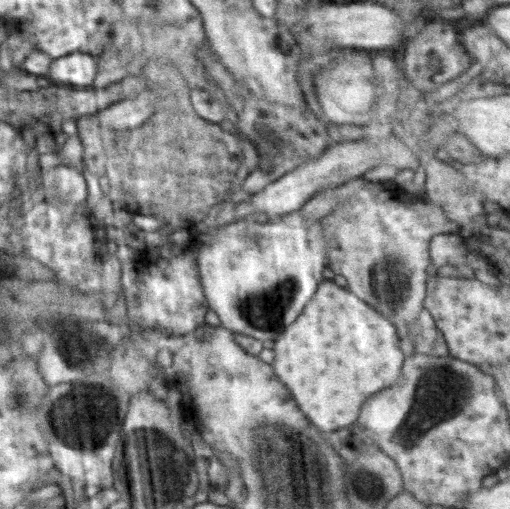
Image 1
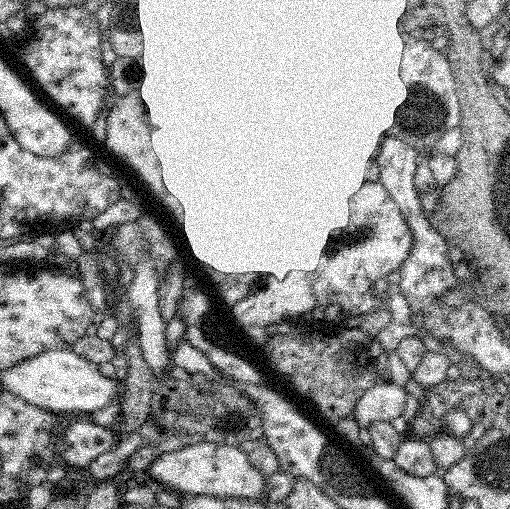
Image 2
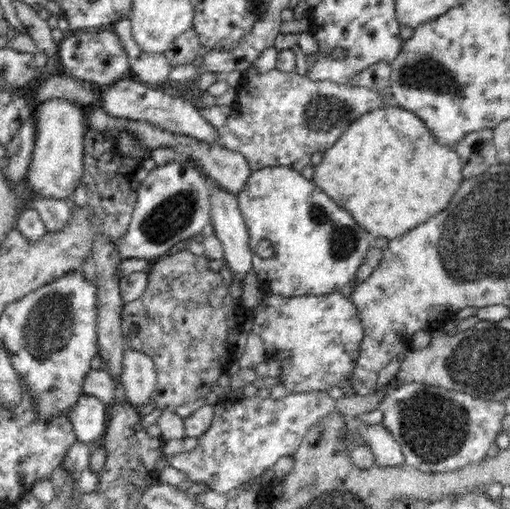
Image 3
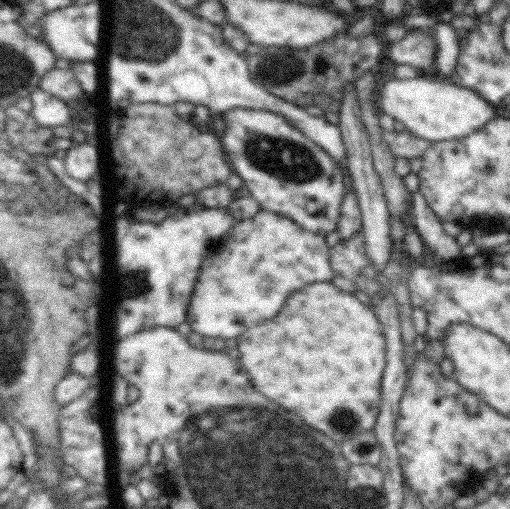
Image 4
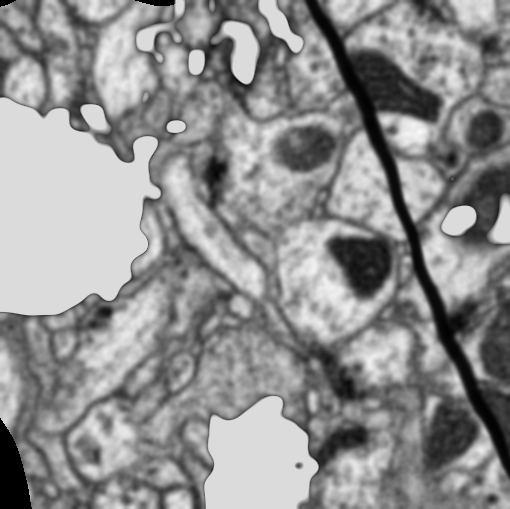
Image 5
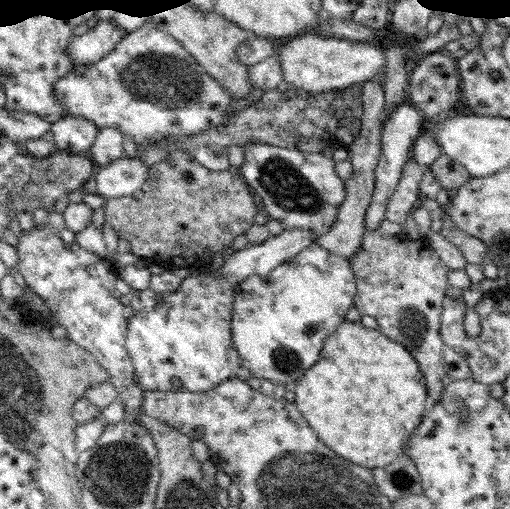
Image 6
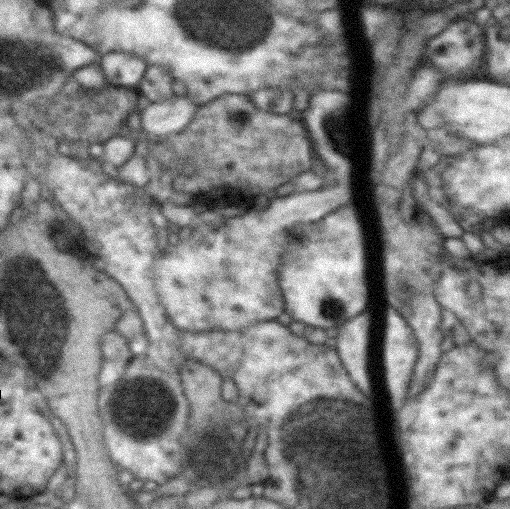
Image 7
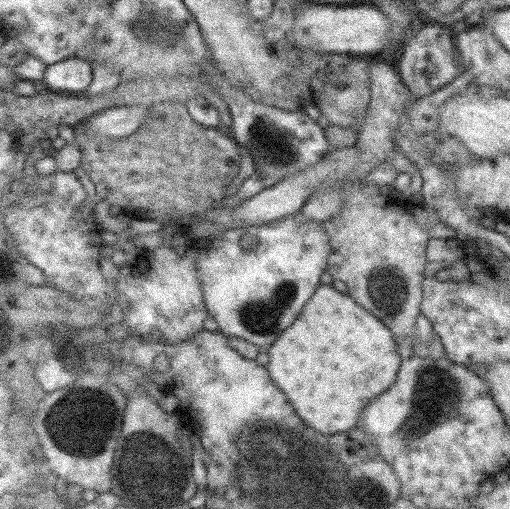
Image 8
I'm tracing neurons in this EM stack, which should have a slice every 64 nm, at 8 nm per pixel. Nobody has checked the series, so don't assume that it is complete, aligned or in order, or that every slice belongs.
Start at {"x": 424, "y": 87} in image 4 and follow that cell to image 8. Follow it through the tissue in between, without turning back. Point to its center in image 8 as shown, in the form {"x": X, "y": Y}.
{"x": 487, "y": 128}

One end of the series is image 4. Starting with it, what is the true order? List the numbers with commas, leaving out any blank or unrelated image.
4, 2, 7, 6, 3, 8, 1, 5

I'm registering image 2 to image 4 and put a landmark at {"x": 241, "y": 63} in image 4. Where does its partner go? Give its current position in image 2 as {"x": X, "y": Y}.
{"x": 263, "y": 430}

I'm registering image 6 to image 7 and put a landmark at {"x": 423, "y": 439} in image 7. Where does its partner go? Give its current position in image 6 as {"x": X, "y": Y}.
{"x": 443, "y": 473}

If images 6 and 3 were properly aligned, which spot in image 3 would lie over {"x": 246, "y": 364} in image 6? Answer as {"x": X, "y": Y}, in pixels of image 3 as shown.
{"x": 342, "y": 282}

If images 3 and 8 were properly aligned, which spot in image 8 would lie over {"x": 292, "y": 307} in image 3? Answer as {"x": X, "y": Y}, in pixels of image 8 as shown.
{"x": 191, "y": 273}

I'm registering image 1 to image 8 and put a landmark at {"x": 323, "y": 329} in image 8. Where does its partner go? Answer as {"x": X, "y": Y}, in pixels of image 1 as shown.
{"x": 326, "y": 325}

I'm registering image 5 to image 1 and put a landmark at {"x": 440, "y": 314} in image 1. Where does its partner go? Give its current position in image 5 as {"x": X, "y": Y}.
{"x": 330, "y": 90}

